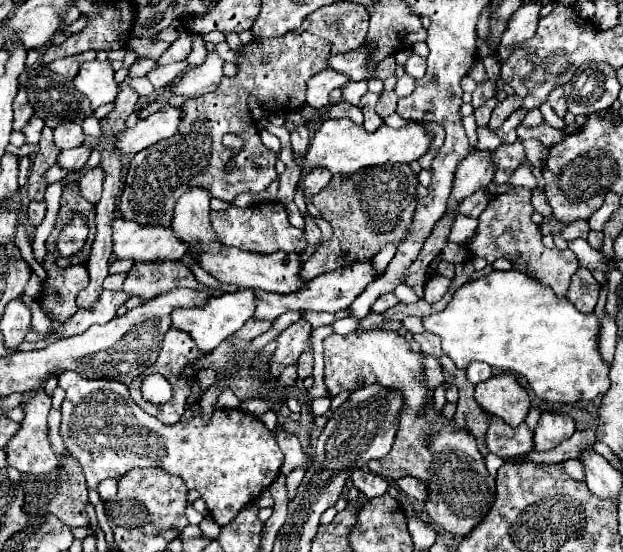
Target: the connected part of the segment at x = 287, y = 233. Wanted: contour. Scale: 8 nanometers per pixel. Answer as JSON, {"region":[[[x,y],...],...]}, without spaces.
{"region":[[[278,202],[254,204],[248,208],[230,206],[230,208],[218,210],[218,212],[212,210],[210,212],[210,224],[216,232],[216,242],[220,246],[238,246],[242,250],[260,252],[260,254],[272,254],[278,250],[286,250],[286,252],[304,252],[306,250],[304,230],[294,228],[290,224],[286,208]]]}

